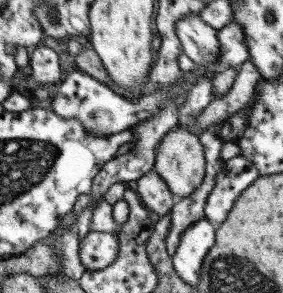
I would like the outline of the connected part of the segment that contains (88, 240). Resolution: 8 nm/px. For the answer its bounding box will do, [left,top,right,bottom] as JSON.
[77,232,117,270]

